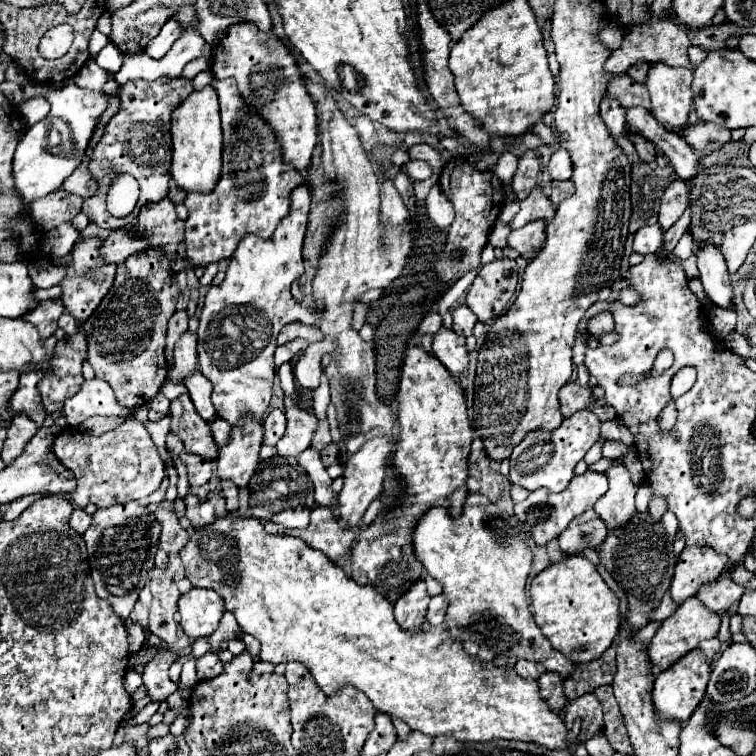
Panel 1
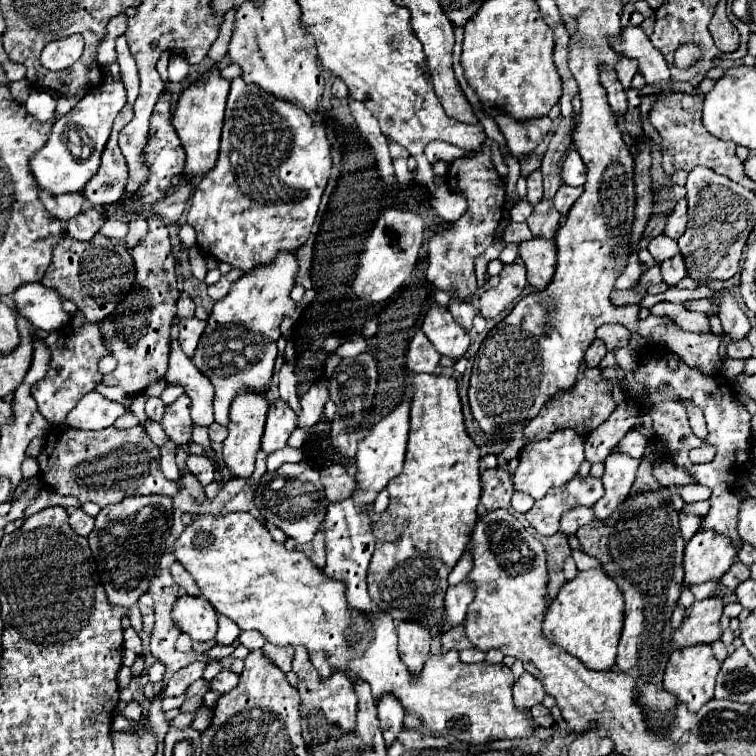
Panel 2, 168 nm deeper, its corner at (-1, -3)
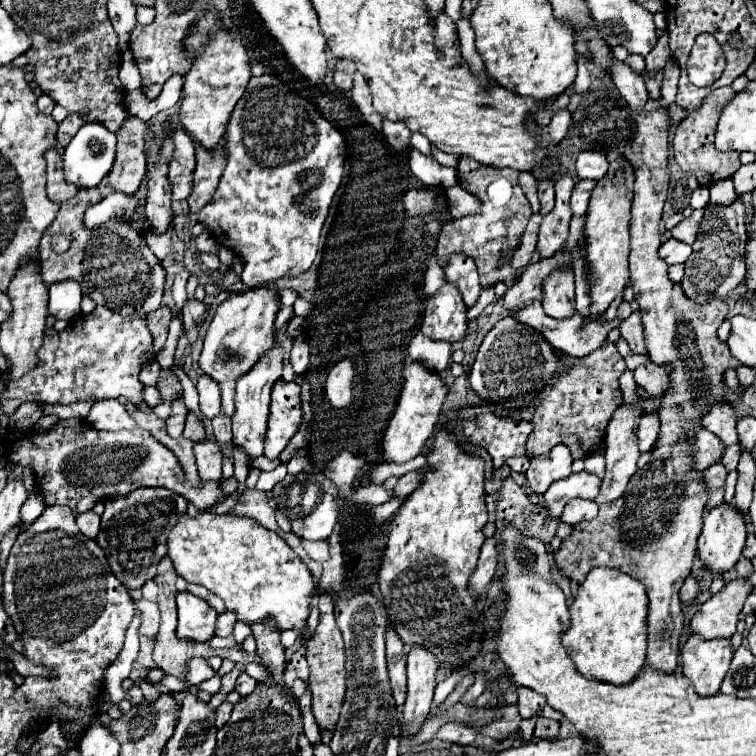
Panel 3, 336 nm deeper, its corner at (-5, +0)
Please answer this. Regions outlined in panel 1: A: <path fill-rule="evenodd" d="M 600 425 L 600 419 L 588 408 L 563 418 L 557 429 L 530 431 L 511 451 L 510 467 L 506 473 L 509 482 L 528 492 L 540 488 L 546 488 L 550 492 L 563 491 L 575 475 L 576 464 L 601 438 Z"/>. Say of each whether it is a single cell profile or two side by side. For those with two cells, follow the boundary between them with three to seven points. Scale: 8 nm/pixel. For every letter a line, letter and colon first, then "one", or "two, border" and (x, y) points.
A: one

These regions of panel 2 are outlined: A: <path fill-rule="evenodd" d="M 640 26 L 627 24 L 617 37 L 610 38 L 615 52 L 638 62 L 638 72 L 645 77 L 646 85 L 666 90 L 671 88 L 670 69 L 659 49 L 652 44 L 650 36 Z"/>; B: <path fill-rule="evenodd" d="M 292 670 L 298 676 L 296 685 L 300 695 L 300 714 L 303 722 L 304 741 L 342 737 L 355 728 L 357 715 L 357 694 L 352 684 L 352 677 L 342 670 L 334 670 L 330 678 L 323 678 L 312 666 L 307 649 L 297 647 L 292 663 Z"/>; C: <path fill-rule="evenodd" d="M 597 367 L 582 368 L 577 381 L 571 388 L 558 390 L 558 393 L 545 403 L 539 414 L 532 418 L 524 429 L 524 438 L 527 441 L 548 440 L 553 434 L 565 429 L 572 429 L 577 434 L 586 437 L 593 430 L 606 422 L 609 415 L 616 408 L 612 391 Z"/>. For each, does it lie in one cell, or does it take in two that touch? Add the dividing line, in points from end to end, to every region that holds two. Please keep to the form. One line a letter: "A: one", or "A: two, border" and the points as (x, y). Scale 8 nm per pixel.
A: one
B: one
C: one

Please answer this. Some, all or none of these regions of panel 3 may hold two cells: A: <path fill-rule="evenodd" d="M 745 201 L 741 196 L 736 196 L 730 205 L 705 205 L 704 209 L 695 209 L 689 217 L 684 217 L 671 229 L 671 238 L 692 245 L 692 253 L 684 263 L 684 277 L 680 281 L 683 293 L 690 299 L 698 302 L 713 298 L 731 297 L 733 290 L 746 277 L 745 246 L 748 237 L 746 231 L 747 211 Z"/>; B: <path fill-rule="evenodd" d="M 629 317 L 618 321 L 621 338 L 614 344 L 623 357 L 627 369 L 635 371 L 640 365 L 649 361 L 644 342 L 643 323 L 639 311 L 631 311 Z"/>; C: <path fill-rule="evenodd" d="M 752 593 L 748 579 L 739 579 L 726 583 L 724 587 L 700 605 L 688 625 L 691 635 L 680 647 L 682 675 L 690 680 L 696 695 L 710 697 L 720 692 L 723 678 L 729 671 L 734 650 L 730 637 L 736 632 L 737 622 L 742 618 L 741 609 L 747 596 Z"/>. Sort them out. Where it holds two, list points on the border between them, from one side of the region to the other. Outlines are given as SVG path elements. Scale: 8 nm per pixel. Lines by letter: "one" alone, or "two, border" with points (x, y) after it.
A: two, border (704, 209), (698, 233), (692, 244)
B: two, border (621, 337), (633, 352), (646, 354)
C: two, border (691, 635), (697, 634), (705, 639), (729, 639)

